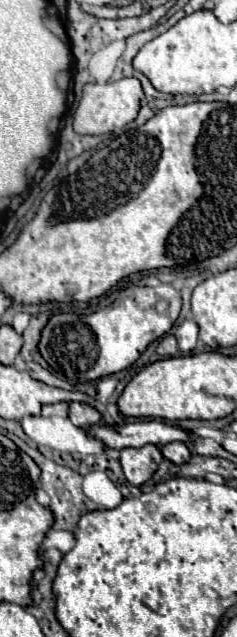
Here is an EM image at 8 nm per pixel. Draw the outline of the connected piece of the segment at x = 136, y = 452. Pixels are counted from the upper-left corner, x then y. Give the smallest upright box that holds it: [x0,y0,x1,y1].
[119,444,163,486]

